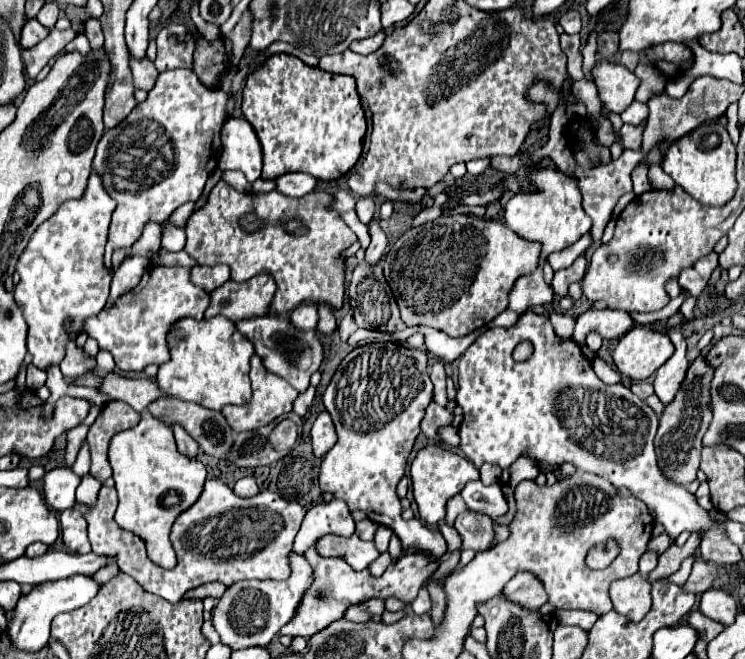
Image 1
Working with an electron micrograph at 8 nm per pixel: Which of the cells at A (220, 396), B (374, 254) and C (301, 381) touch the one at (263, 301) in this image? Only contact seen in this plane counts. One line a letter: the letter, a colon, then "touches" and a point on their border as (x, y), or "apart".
A: touches (221, 316)
B: apart
C: touches (253, 317)

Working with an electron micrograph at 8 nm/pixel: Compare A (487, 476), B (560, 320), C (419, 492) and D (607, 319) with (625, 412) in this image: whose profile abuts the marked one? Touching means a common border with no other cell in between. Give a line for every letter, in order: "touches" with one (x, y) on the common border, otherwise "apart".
A: touches (490, 463)
B: touches (556, 332)
C: touches (467, 459)
D: touches (576, 342)

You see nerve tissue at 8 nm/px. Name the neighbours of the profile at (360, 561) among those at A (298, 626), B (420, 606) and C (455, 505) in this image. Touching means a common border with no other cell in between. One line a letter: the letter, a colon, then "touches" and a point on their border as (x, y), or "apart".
A: touches (338, 557)
B: apart
C: apart

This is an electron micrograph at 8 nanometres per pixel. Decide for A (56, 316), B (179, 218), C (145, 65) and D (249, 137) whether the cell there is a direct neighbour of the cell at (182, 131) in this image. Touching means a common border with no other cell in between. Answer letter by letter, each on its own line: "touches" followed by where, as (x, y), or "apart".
A: touches (110, 197)
B: touches (179, 207)
C: touches (155, 83)
D: touches (220, 141)

